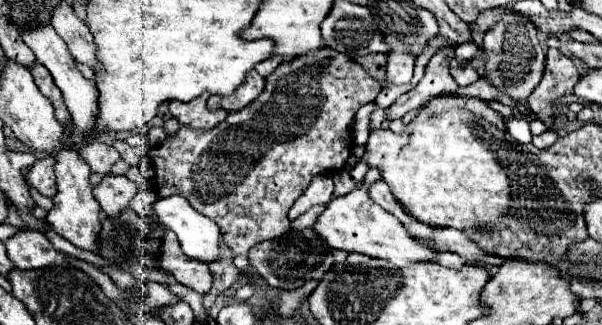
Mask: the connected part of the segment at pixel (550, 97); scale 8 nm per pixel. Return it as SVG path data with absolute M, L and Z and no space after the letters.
M547 49L543 79L527 99L531 115L543 121L549 129L563 129L567 125L567 115L557 109L557 99L571 95L579 79L579 67L571 57L559 49Z

